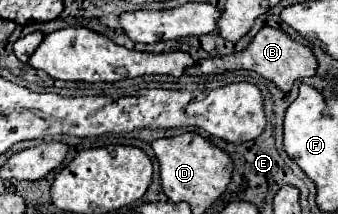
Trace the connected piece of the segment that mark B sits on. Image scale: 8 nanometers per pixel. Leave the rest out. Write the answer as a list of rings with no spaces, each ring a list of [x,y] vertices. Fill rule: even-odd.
[[[262,26],[260,32],[250,40],[248,48],[242,52],[234,52],[228,56],[214,56],[214,58],[206,58],[206,60],[198,60],[194,66],[186,68],[186,74],[190,76],[200,76],[200,74],[218,74],[224,70],[254,70],[256,74],[264,76],[266,80],[274,82],[280,90],[290,92],[292,84],[298,78],[306,78],[306,76],[314,76],[316,72],[316,58],[312,54],[312,50],[304,44],[294,42],[288,34],[284,34],[278,28],[270,28],[270,26]]]

